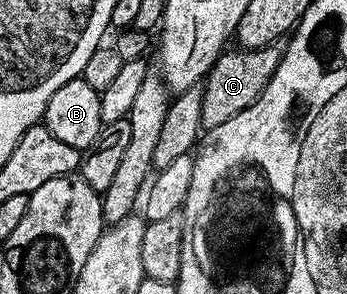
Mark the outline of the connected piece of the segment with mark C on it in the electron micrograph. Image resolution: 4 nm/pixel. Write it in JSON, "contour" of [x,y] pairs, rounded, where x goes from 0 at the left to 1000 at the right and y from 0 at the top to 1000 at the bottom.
{"contour":[[[801,156],[744,160],[726,173],[709,167],[646,170],[631,190],[628,207],[608,228],[608,245],[585,272],[579,293],[585,303],[585,340],[579,344],[579,418],[588,435],[605,439],[625,425],[648,425],[660,398],[683,398],[741,330],[755,323],[764,289],[787,262],[798,221],[816,201],[816,173]]]}

